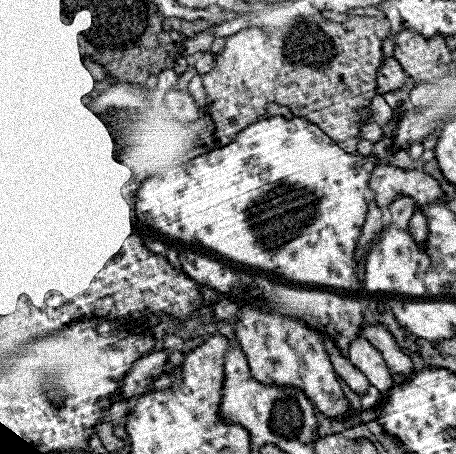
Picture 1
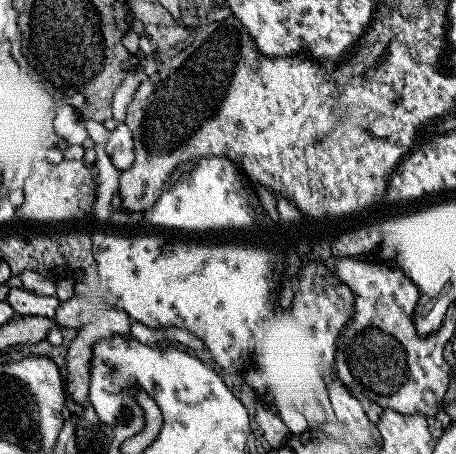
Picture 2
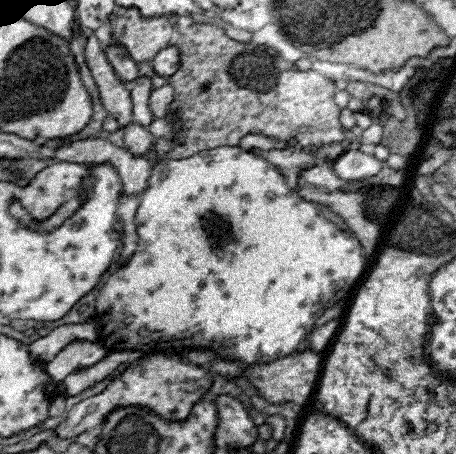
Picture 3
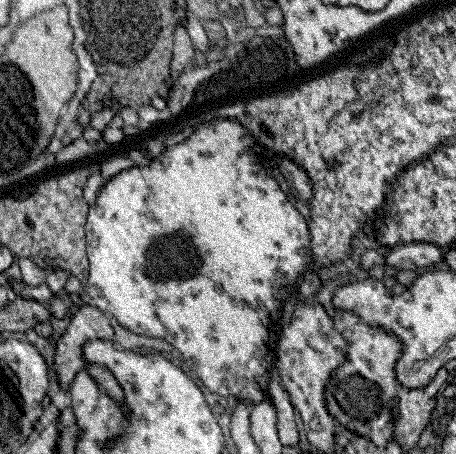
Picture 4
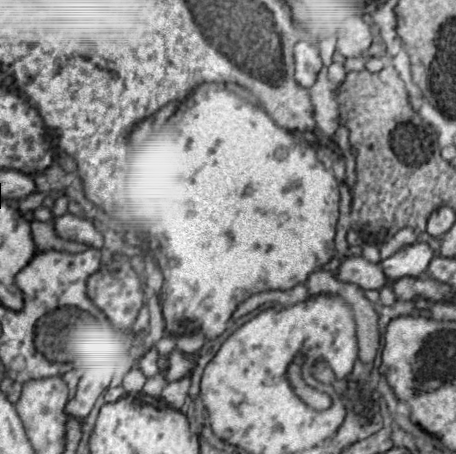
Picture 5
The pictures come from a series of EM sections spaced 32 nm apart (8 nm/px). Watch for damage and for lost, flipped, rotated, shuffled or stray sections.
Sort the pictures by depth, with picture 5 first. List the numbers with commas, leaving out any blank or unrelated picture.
5, 2, 3, 4, 1

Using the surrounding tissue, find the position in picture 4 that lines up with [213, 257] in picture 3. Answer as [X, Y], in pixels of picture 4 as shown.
[196, 269]

